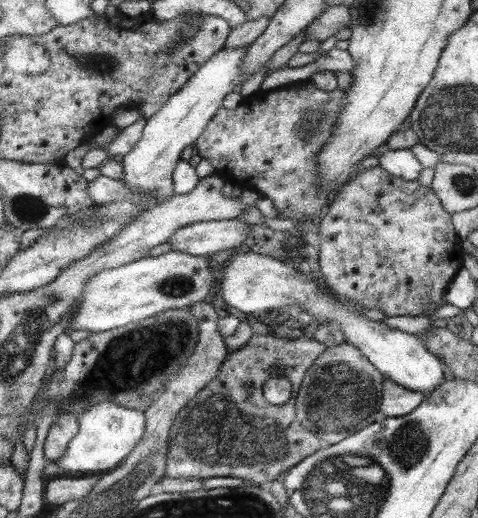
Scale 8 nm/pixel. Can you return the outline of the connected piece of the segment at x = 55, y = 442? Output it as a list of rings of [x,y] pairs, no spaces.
[[[60,417],[50,427],[46,443],[44,443],[45,459],[49,462],[60,460],[69,449],[70,441],[81,431],[81,423],[77,417]]]

